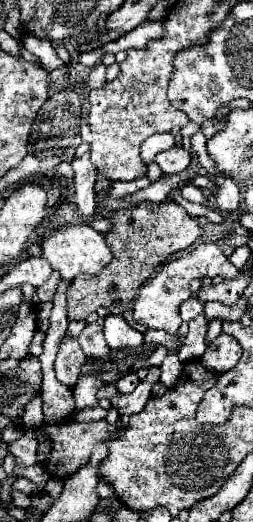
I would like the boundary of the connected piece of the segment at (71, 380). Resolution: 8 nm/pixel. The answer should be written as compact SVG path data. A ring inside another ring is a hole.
M62 337L60 349L56 355L56 363L54 363L58 381L72 387L78 379L84 359L86 359L86 355L82 355L82 349L80 349L76 337Z

